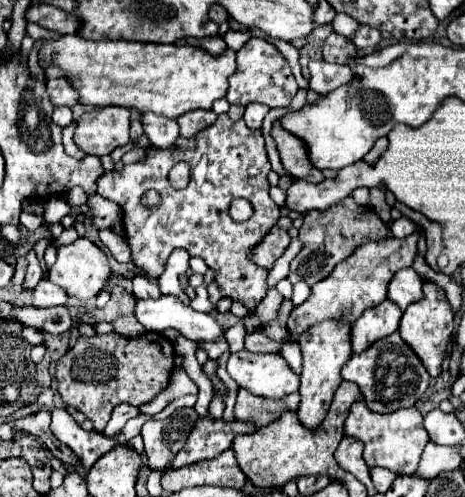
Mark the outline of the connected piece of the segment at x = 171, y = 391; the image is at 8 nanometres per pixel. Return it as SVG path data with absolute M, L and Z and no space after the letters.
M180 369L180 373L174 377L174 383L170 387L166 387L150 405L144 405L146 407L146 413L158 413L162 411L172 399L176 397L182 397L182 395L188 395L188 393L198 393L198 387L194 385L194 381L190 381L190 377L184 373L184 369Z

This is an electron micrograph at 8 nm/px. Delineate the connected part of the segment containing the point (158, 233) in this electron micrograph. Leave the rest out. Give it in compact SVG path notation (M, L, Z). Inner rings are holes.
M220 115L216 123L202 133L198 133L192 139L179 137L170 149L146 149L148 155L140 163L126 165L122 171L116 173L104 173L98 181L98 193L114 203L120 205L122 217L124 217L124 231L126 231L126 241L130 247L132 263L144 271L148 277L160 277L166 265L166 259L174 249L186 249L192 257L202 257L206 265L214 271L214 281L220 287L222 297L228 297L232 301L244 303L248 309L256 307L266 291L268 291L268 269L262 269L250 261L250 253L256 247L256 243L262 241L270 233L272 227L276 227L280 219L280 207L270 199L268 195L268 173L270 173L270 161L266 155L266 145L264 137L260 131L252 131L246 127L246 123L240 119L236 123L230 121L228 115ZM178 161L188 161L192 167L192 177L188 187L184 189L174 189L168 183L168 171L178 163ZM146 191L158 191L160 193L160 205L154 209L146 209L140 203L140 197ZM244 197L252 203L254 215L242 223L234 221L228 213L232 199Z

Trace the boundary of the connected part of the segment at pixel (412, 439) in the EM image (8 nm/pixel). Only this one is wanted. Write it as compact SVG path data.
M358 401L350 409L350 415L344 423L344 431L346 435L358 437L364 443L364 461L370 469L384 467L396 475L416 473L422 449L428 443L428 433L422 427L422 415L416 407L398 409L394 413L380 415L380 413L368 411L364 401Z

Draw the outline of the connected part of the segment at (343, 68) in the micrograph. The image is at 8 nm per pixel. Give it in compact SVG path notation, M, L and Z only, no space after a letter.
M310 61L310 89L324 95L332 89L338 89L344 83L352 81L352 69L348 65L326 63L326 61Z

